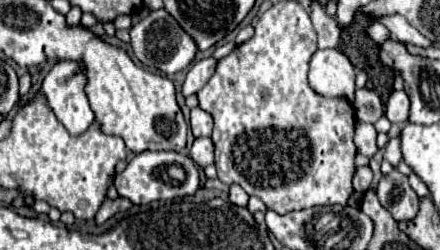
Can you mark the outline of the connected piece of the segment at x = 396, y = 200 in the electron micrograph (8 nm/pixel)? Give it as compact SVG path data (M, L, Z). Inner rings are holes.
M396 168L382 176L376 188L380 204L396 218L396 222L412 220L418 214L418 196L408 184L408 176L400 174Z

